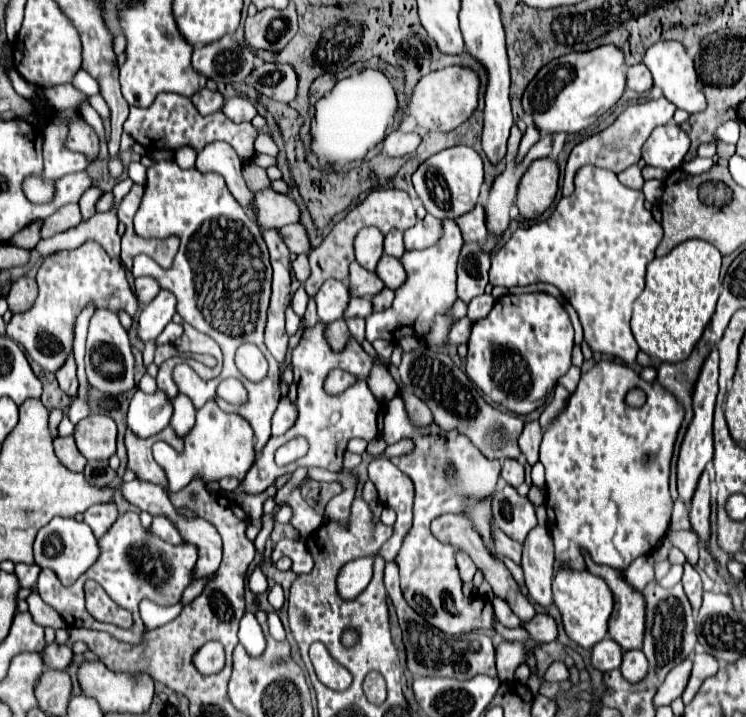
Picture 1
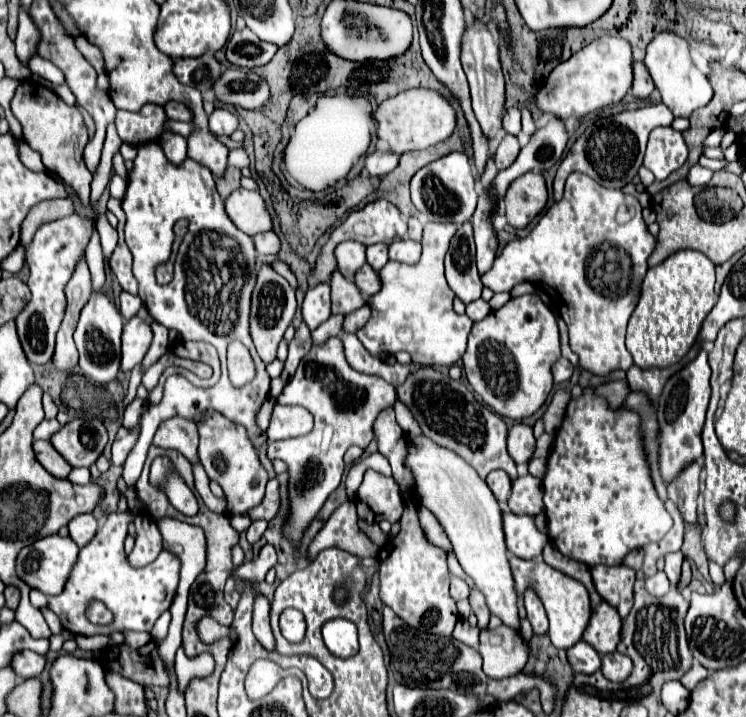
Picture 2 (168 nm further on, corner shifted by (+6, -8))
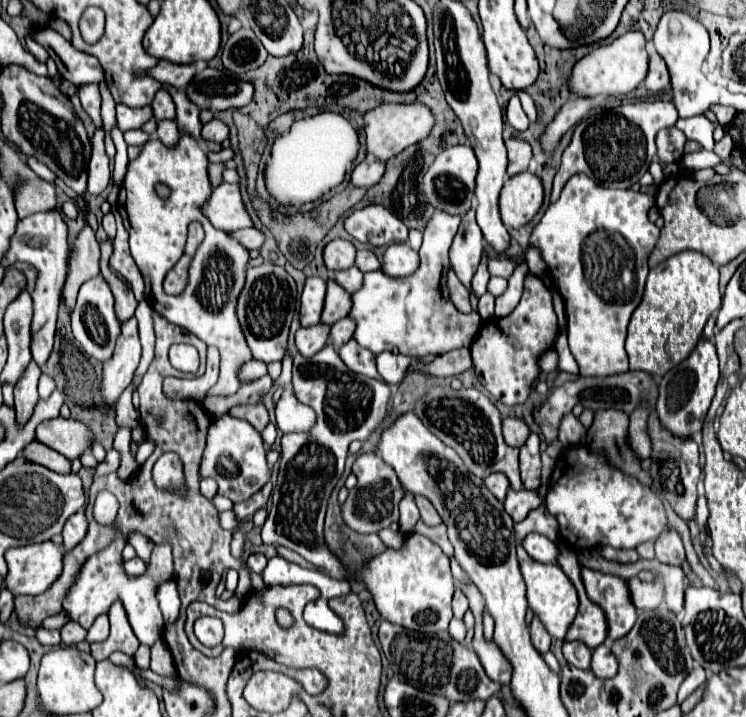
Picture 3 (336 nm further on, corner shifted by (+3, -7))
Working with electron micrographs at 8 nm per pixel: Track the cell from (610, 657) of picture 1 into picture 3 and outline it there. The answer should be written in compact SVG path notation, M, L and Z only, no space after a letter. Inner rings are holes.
M566 641L564 643L564 657L570 665L574 665L578 669L588 669L592 651L580 641Z

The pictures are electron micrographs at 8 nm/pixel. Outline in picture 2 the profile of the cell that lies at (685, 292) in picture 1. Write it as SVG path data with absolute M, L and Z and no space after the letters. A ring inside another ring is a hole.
M679 250L663 260L659 266L647 270L643 280L641 298L633 310L627 326L627 350L631 352L639 368L667 368L677 364L695 344L695 338L701 330L703 320L715 306L715 264L697 250Z

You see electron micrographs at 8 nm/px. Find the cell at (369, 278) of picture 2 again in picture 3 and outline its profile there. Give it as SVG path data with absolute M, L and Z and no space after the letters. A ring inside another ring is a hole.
M350 267L346 271L334 271L332 273L332 279L342 285L348 293L352 291L358 291L362 287L362 273L358 271L358 267Z

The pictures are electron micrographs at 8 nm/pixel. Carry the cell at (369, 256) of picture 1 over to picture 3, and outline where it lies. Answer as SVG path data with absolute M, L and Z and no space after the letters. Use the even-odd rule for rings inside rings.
M346 239L330 241L324 247L324 265L328 267L328 271L338 271L338 269L352 267L354 265L354 257L356 257L356 249Z

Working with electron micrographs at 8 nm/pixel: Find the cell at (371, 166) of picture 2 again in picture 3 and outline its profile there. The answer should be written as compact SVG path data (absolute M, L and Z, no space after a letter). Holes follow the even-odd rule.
M362 161L360 165L354 167L350 175L350 185L354 187L364 187L370 189L376 185L384 175L384 163L382 161Z

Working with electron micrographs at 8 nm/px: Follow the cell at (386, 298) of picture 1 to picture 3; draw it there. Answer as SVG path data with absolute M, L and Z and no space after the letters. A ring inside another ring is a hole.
M344 317L338 323L334 323L330 327L330 341L332 341L334 349L340 349L344 343L348 343L352 333L354 333L354 321L350 317Z

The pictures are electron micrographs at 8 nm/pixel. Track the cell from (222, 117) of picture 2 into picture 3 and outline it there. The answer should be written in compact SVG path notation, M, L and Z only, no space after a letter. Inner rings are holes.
M212 119L210 123L206 123L202 127L202 139L204 141L222 143L226 137L228 137L228 127L222 121L218 121L218 119Z

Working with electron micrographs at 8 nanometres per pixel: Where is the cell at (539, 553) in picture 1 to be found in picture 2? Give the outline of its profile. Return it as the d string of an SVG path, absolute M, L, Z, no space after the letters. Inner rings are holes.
M527 588L527 592L523 596L525 596L527 618L529 618L531 626L533 626L533 632L535 634L545 634L549 622L547 622L547 612L543 608L543 602L539 600L539 594L533 588Z

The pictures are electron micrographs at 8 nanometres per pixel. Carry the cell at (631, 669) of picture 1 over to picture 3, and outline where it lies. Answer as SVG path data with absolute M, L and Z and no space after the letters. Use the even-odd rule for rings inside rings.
M598 645L594 651L592 651L592 665L590 665L592 673L598 675L600 679L608 679L608 677L614 677L616 671L618 671L618 661L616 657L612 655L610 647L608 645Z

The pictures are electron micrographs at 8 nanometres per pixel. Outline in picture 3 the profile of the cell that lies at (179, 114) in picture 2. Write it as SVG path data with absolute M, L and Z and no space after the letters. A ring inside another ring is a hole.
M166 89L156 91L150 107L152 107L152 113L158 121L160 119L176 119L176 107L174 107L174 101Z

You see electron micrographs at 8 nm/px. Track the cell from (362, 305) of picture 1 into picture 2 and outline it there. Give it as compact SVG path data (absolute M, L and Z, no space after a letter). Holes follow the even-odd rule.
M333 314L329 320L325 320L317 330L311 332L313 336L313 344L323 344L327 338L331 336L339 336L343 332L343 316L341 314Z

